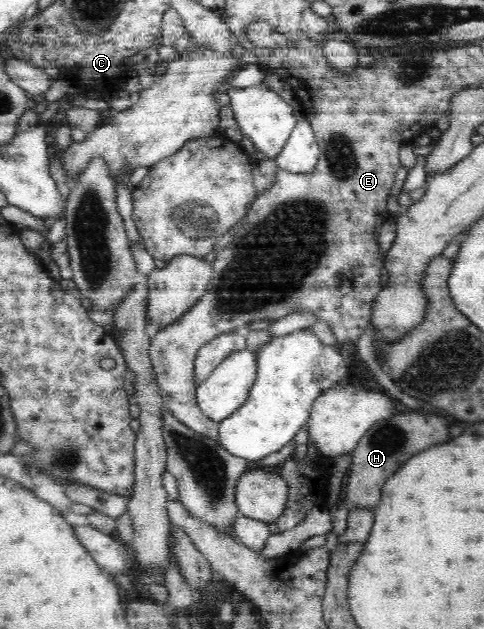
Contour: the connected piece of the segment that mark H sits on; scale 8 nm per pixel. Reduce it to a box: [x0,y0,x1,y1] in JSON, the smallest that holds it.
[344,412,449,510]

